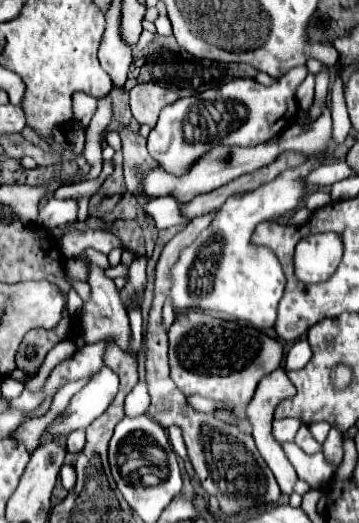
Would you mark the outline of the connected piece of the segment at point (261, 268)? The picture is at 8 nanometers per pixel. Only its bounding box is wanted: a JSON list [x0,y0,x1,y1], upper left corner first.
[170,156,330,328]

